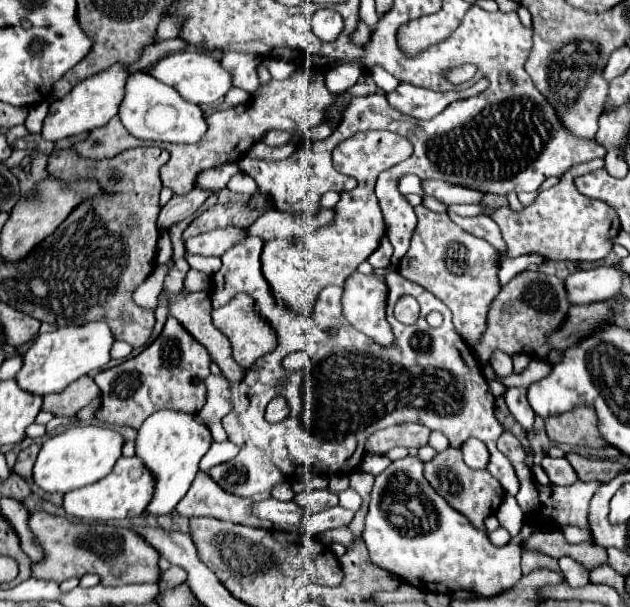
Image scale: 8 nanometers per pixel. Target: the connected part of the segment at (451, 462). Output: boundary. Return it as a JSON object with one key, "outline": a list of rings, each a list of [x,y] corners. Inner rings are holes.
{"outline":[[[446,449],[442,453],[438,453],[430,463],[424,465],[424,477],[428,479],[428,483],[434,487],[434,491],[444,497],[456,511],[460,511],[464,517],[468,517],[468,521],[476,527],[486,531],[484,527],[484,519],[488,515],[494,515],[504,499],[504,489],[502,485],[490,477],[490,473],[484,471],[474,471],[470,467],[466,467],[466,463],[462,461],[462,451],[460,449]]]}

